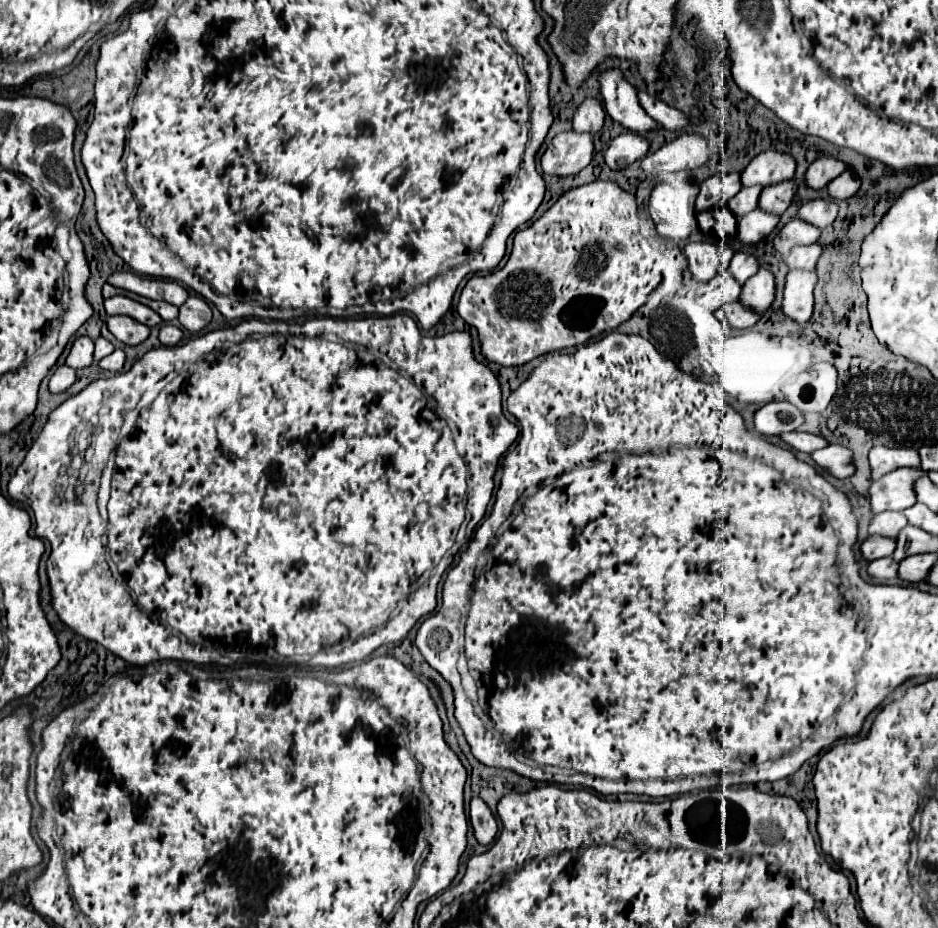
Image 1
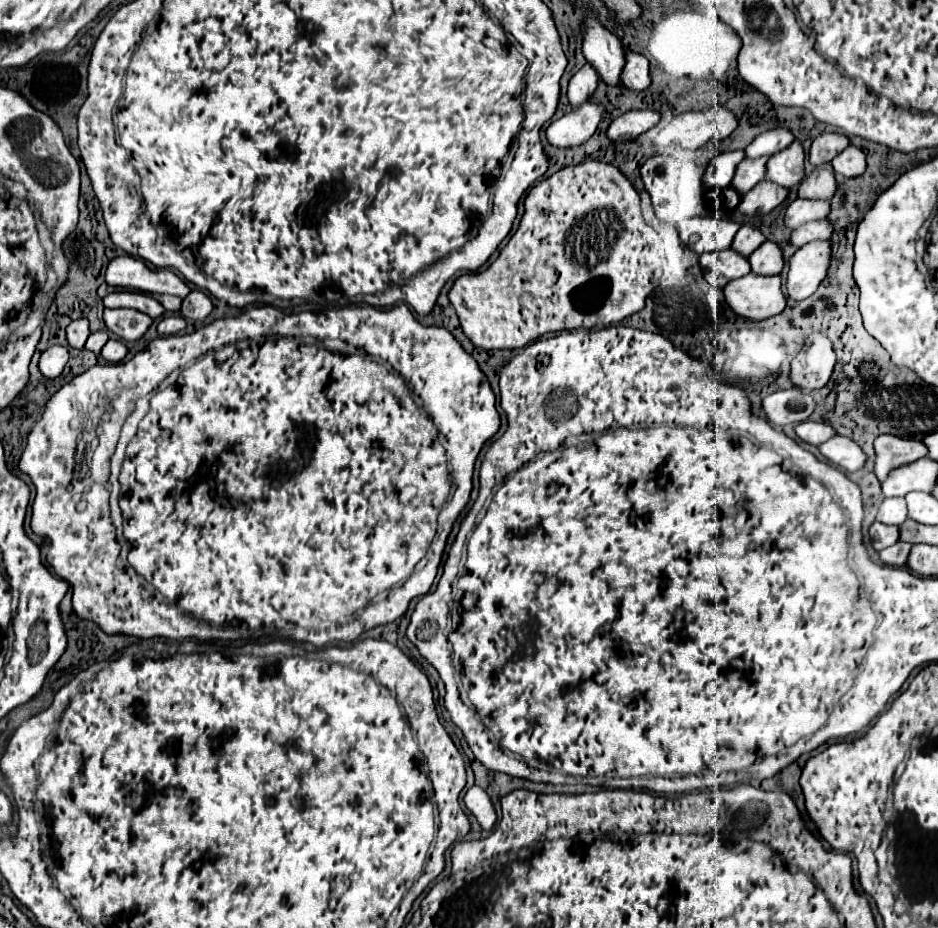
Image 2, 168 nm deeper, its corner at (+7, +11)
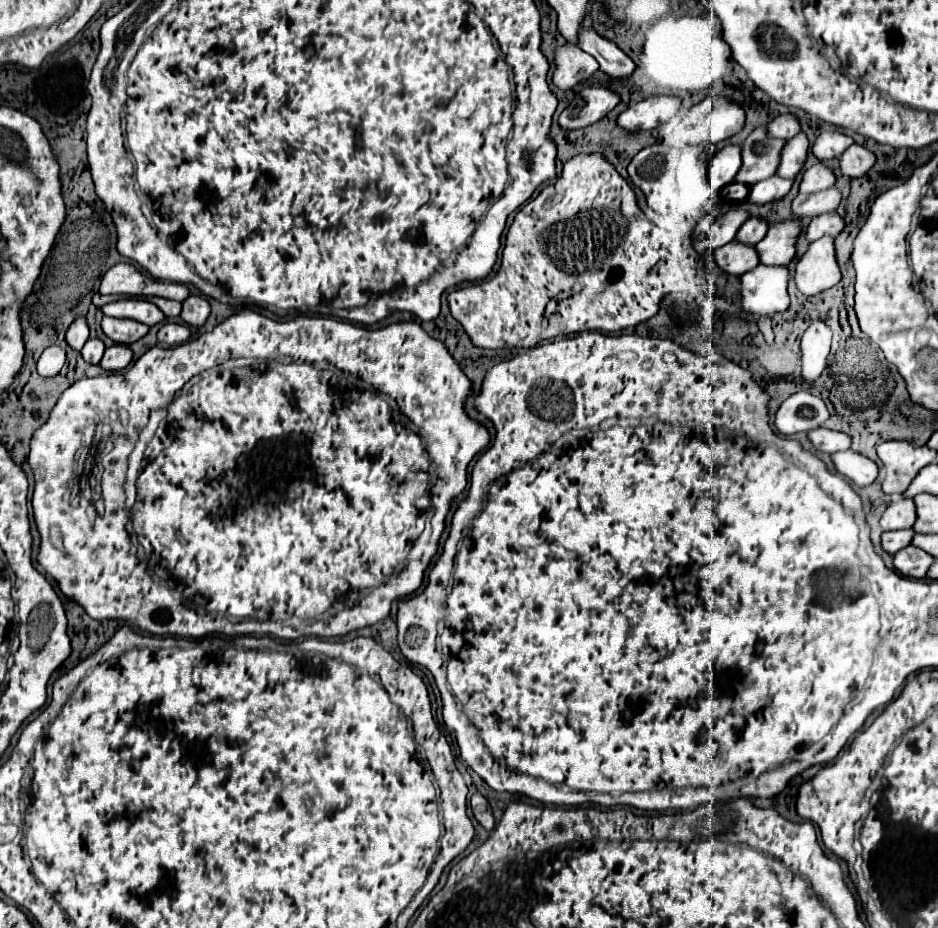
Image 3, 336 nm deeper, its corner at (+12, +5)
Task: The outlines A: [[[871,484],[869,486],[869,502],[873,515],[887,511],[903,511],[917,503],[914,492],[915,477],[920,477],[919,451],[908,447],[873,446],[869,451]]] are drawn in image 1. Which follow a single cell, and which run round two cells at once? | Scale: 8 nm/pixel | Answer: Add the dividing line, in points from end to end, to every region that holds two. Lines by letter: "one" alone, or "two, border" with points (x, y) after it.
A: two, border (918, 468), (896, 467), (884, 473), (878, 479), (871, 481)

